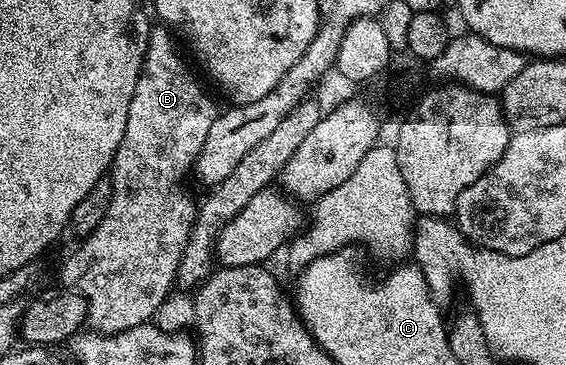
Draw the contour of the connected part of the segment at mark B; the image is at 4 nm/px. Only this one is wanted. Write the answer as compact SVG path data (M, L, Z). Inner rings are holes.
M150 28L149 38L147 39L147 51L145 52L145 62L141 68L139 79L135 83L135 95L131 95L131 107L127 115L125 134L119 143L117 153L113 157L111 166L113 194L111 195L111 203L107 207L107 215L103 219L103 223L99 223L99 227L95 227L95 231L92 235L84 238L84 240L78 244L81 246L66 259L65 266L61 269L60 284L66 289L74 289L79 295L83 295L83 299L87 299L86 318L88 328L99 333L106 334L127 331L131 327L146 324L150 319L156 318L159 303L163 303L163 299L171 292L171 286L177 280L177 268L181 262L183 251L187 247L187 239L193 230L193 223L197 220L198 202L196 200L193 202L192 195L181 186L181 180L183 180L188 173L190 176L190 174L194 172L197 156L199 155L199 151L203 151L203 143L207 140L207 131L211 131L211 123L215 123L219 106L205 94L205 89L197 82L196 75L185 66L184 59L177 54L176 44L178 45L178 42L175 40L174 34L170 32L168 28Z

